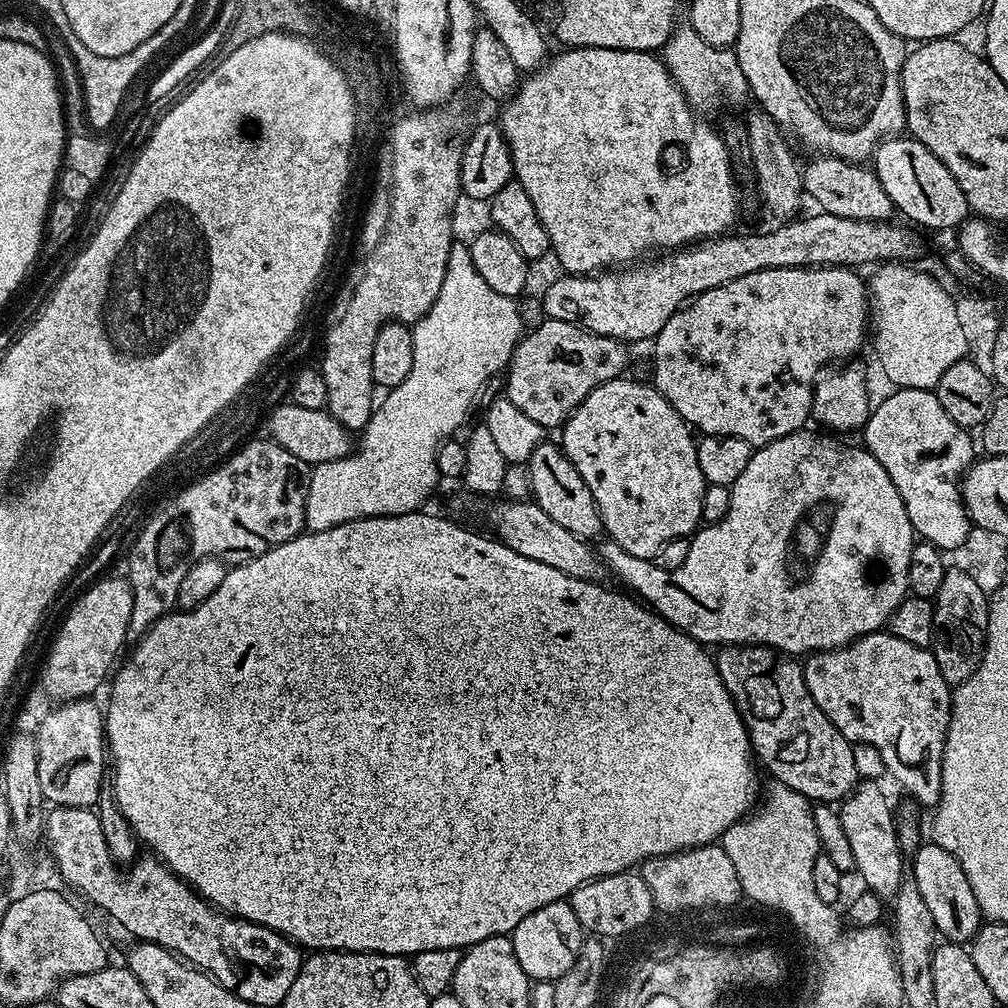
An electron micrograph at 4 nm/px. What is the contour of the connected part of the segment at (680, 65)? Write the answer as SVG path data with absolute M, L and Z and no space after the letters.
M689 26L677 27L662 49L662 59L668 73L682 90L693 109L700 114L716 112L723 104L740 104L749 95L748 83L738 66L735 51L708 45Z

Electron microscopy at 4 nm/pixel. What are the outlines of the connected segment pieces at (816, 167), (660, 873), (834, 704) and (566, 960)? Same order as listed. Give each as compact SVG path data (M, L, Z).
M816 156L802 170L803 191L816 200L821 211L836 217L854 218L864 221L889 221L895 208L889 196L882 190L881 182L873 169L865 165L838 159L836 156Z
M719 843L703 844L701 848L686 848L665 856L651 856L638 868L640 877L650 886L656 909L678 909L690 902L710 902L715 908L726 904L730 908L742 900L738 870L730 862L730 854Z
M887 630L859 636L844 648L813 652L802 664L806 687L830 722L853 746L869 744L882 754L887 775L893 776L917 805L934 806L942 794L942 754L952 713L952 688L942 678L928 648L910 646Z
M568 900L550 902L550 906L542 906L542 910L534 910L534 914L526 914L522 922L510 934L514 955L522 970L526 970L529 980L533 982L551 981L562 978L574 966L584 948L586 933L584 927L574 918L574 910Z

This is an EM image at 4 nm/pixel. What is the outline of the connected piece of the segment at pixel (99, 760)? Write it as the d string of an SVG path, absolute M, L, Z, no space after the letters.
M70 700L53 707L38 730L38 782L49 805L92 808L102 799L100 787L106 784L105 713L94 701Z

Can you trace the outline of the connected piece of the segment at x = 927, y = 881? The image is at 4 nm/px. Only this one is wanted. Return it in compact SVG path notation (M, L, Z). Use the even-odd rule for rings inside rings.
M924 842L911 860L910 878L918 886L926 907L930 909L930 915L934 917L937 933L945 941L967 945L976 937L982 917L978 898L974 898L974 890L970 890L970 881L966 878L966 873L962 871L962 866L958 866L958 858L954 858L950 850L942 850L942 846Z

